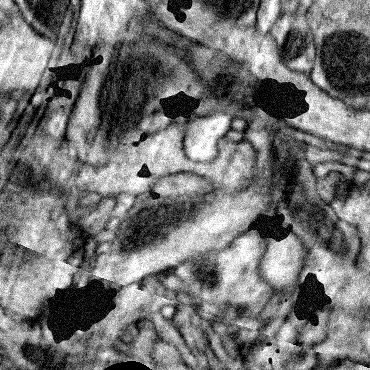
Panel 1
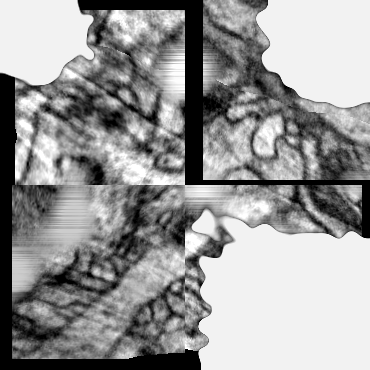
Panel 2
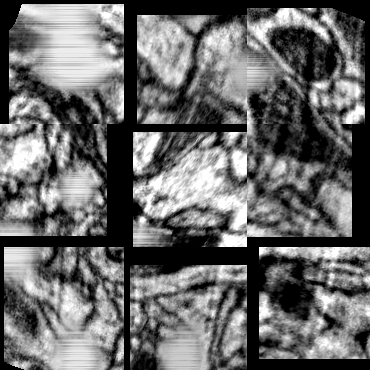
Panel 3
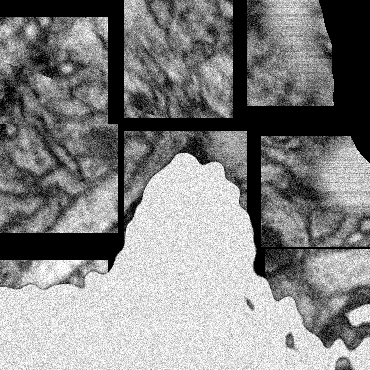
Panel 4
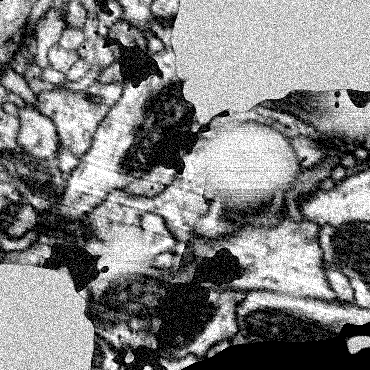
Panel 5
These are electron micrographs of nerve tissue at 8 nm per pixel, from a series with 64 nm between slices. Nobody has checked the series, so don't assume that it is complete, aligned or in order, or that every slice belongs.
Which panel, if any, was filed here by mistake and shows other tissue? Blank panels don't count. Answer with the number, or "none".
none

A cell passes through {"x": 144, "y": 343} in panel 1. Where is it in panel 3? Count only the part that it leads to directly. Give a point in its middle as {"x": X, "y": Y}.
{"x": 73, "y": 304}

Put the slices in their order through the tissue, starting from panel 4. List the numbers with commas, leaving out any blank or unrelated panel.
4, 3, 5, 1, 2

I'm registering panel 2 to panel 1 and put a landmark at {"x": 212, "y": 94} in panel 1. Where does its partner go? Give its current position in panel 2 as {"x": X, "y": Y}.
{"x": 246, "y": 82}

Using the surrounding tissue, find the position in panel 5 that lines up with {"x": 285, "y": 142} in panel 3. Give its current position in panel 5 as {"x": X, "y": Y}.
{"x": 117, "y": 286}

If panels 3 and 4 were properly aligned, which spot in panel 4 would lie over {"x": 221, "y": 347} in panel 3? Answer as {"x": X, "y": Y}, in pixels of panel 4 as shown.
{"x": 31, "y": 128}

